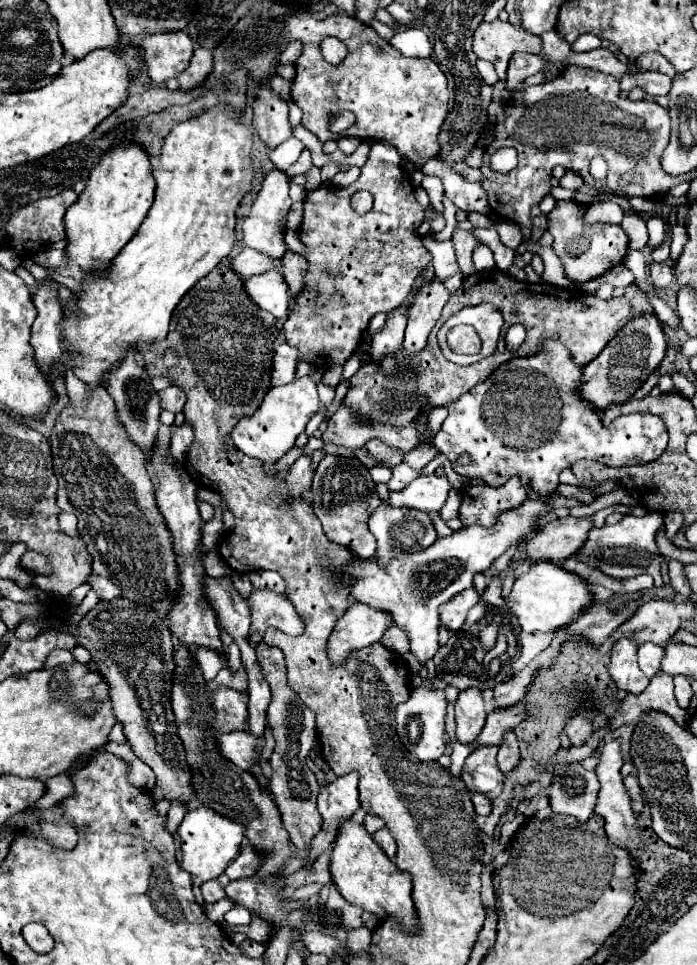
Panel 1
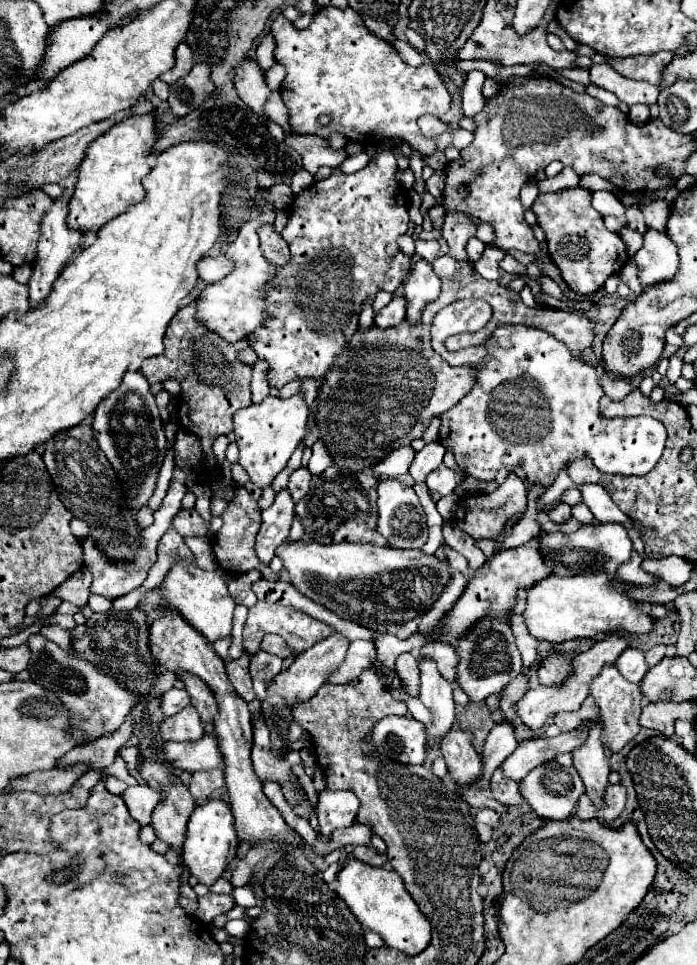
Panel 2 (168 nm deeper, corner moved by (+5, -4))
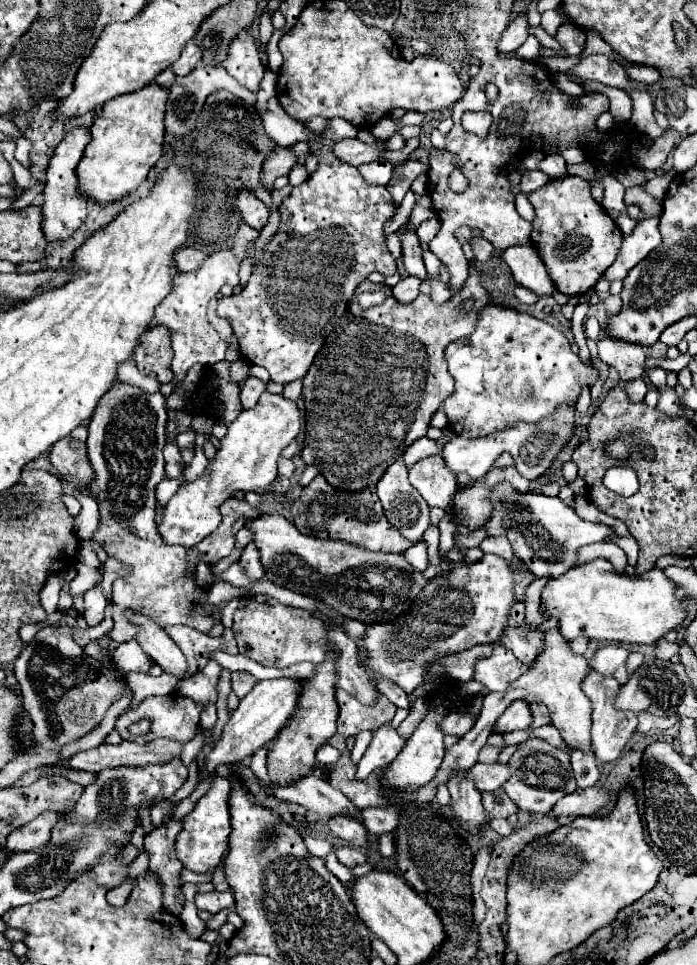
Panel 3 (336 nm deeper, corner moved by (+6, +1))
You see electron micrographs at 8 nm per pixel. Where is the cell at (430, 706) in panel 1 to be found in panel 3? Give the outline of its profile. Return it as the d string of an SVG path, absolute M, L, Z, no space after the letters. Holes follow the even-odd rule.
M384 724L382 728L374 730L372 736L374 736L372 744L362 756L358 770L356 770L358 780L368 778L368 774L372 774L376 768L386 768L406 744L406 740L398 736L398 732L390 724Z

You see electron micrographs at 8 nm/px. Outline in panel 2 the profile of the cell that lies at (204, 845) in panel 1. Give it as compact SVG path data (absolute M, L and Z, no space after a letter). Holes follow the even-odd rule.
M211 799L207 805L195 807L195 811L189 817L183 851L181 851L183 867L193 877L197 877L199 883L213 885L229 865L229 861L227 861L229 851L231 851L231 861L237 857L237 845L239 845L239 839L237 839L237 831L235 831L235 817L231 813L231 805L227 805L221 799Z

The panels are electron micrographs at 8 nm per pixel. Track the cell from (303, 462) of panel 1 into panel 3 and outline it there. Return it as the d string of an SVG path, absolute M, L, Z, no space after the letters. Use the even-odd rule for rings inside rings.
M250 542L250 544L244 548L244 552L242 552L238 564L244 568L244 572L246 572L246 576L248 576L250 580L258 580L258 578L264 576L262 564L260 564L260 556L258 556L258 550L254 548L254 542Z

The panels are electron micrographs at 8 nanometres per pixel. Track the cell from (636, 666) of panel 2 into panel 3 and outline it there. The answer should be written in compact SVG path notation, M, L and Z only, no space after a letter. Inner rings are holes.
M602 646L594 652L592 660L590 660L590 668L596 670L598 674L604 676L612 676L616 678L620 684L624 684L628 680L628 672L626 672L626 658L628 658L628 650L624 650L622 646Z

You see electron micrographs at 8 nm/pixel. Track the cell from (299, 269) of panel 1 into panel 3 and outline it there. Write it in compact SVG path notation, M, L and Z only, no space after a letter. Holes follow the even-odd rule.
M242 188L242 190L238 192L238 202L236 202L236 206L238 206L240 214L242 214L242 220L244 220L248 226L252 226L252 228L256 228L256 230L262 230L262 228L266 226L266 222L268 222L268 208L266 208L266 204L264 204L262 200L256 198L254 192Z

